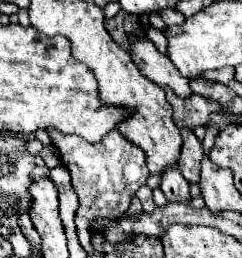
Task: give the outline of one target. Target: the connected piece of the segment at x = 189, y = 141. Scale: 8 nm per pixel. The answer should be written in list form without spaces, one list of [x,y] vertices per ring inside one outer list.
[[[181,128],[183,146],[179,154],[179,168],[189,184],[197,184],[199,170],[201,170],[201,158],[203,158],[203,146],[189,128]]]

